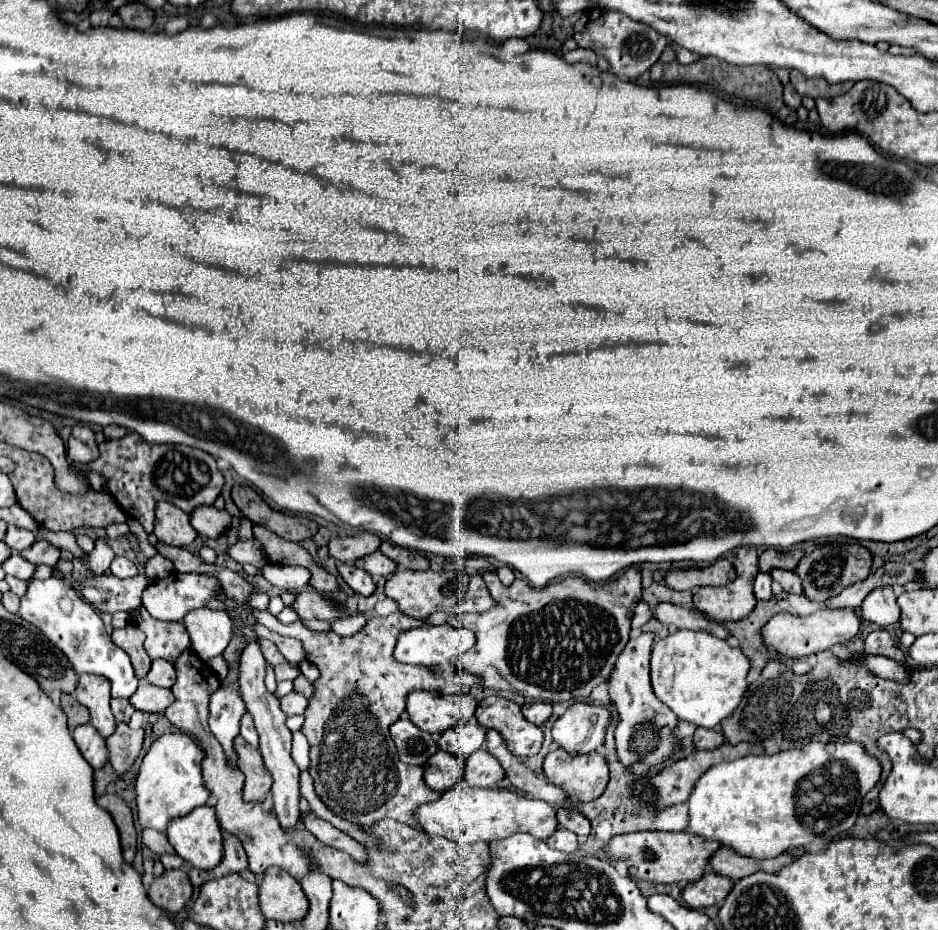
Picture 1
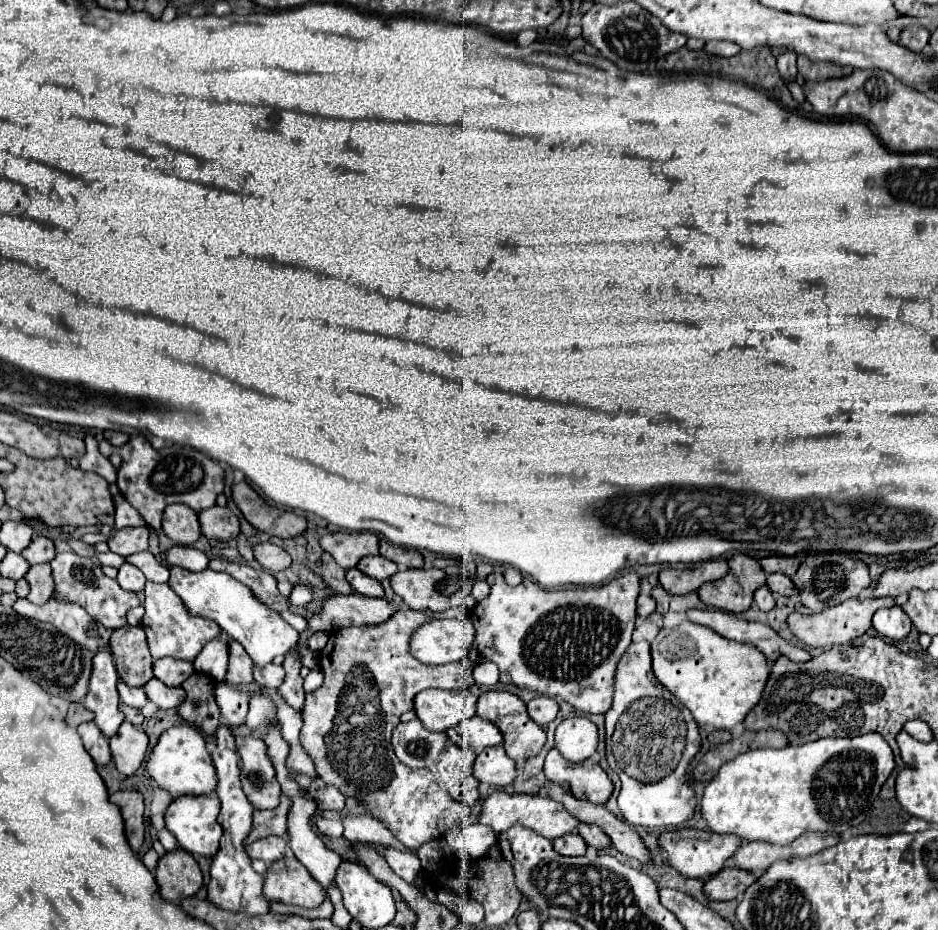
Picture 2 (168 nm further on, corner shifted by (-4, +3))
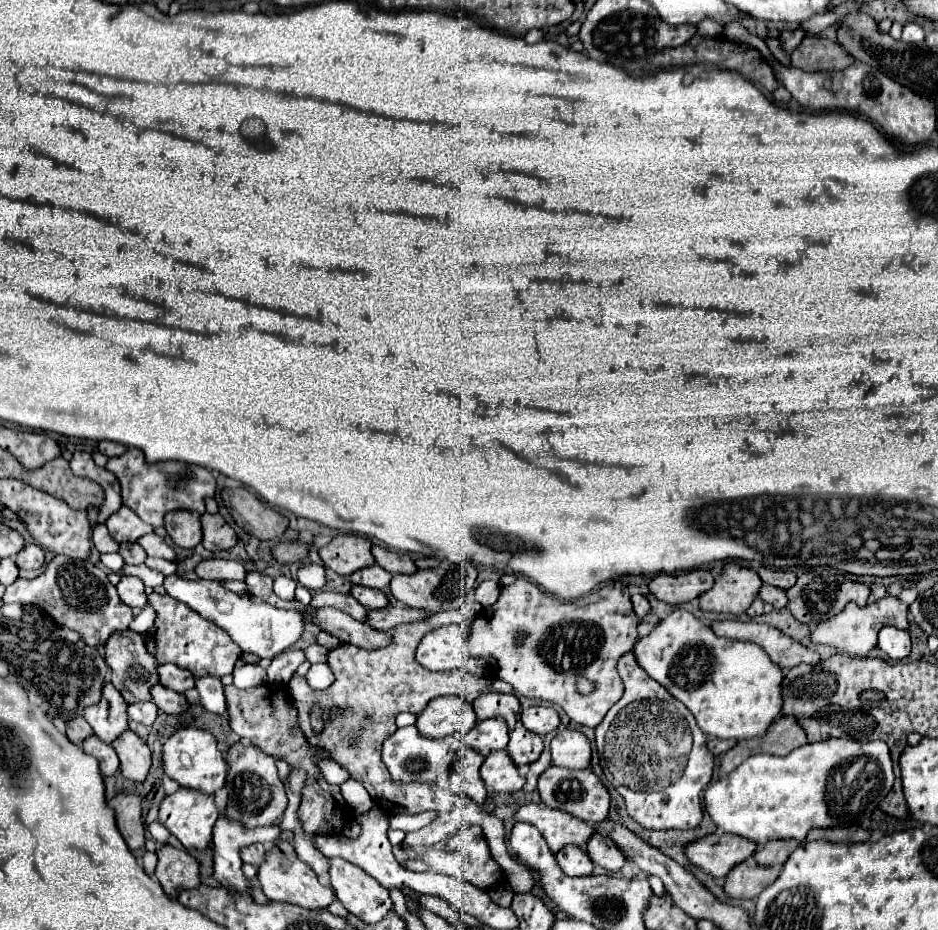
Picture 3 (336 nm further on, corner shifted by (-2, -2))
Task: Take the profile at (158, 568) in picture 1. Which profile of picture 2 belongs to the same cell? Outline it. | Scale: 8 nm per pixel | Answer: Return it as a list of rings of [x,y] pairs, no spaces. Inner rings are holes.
[[[173,545],[165,551],[165,561],[169,565],[179,565],[189,571],[201,571],[209,565],[209,557],[203,551],[193,547],[179,547],[179,545]]]

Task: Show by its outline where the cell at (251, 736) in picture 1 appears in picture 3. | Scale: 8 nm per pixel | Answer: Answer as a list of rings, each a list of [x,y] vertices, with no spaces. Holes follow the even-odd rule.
[[[203,676],[195,680],[195,688],[199,692],[201,704],[213,712],[213,714],[225,714],[227,704],[225,704],[225,694],[223,694],[223,684],[217,676]]]

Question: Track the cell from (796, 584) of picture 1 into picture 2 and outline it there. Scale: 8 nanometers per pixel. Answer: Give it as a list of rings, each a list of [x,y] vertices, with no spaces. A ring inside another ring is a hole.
[[[771,573],[771,575],[767,575],[767,587],[771,591],[783,593],[783,595],[797,595],[797,589],[795,589],[791,577],[787,577],[783,573]]]

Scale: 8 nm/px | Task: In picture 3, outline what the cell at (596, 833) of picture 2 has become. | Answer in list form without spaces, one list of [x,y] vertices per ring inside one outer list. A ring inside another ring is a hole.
[[[593,834],[593,838],[587,842],[587,854],[595,864],[605,868],[607,872],[619,872],[627,862],[619,846],[615,846],[611,838],[605,838],[601,834]]]

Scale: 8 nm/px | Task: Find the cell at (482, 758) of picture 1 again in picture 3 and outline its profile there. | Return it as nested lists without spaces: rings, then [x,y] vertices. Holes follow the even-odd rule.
[[[495,750],[485,758],[481,766],[481,778],[485,786],[495,792],[517,792],[525,784],[525,778],[519,776],[517,766],[507,750]]]

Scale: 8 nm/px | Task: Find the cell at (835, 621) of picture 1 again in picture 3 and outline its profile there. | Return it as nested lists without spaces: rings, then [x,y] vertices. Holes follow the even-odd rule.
[[[881,598],[865,608],[859,608],[855,604],[845,606],[843,612],[839,612],[835,618],[823,622],[817,626],[817,630],[811,634],[813,644],[827,644],[835,646],[839,652],[847,652],[851,656],[867,656],[877,646],[877,634],[883,626],[895,626],[901,630],[909,630],[909,606],[903,604],[899,598]]]

